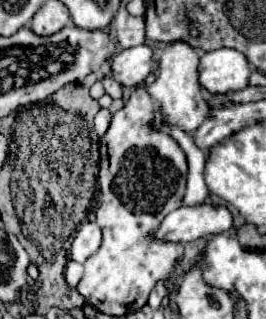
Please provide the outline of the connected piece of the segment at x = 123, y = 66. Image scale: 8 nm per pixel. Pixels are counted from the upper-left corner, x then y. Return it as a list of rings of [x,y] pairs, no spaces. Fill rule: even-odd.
[[[146,43],[120,51],[110,63],[110,75],[126,87],[142,85],[146,77],[156,71],[158,67],[152,63],[152,49]]]

